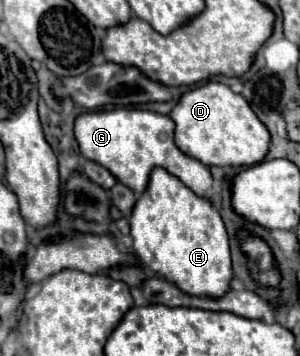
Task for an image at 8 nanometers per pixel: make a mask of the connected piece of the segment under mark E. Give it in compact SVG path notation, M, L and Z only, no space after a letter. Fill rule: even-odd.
M153 168L145 192L137 196L129 218L133 250L143 266L167 278L187 294L221 298L233 278L229 236L219 210L209 198L197 196L177 176Z

